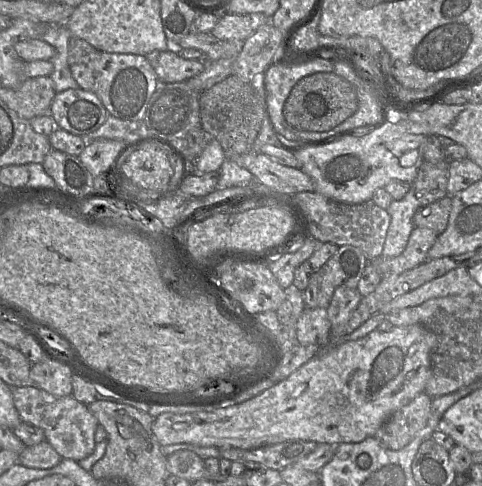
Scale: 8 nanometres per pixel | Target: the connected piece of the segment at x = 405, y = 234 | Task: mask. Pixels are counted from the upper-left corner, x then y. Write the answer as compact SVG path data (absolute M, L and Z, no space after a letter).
M413 183L401 200L393 200L387 209L390 224L387 230L382 257L399 256L406 248L409 236L414 228L413 218L421 207L415 196Z

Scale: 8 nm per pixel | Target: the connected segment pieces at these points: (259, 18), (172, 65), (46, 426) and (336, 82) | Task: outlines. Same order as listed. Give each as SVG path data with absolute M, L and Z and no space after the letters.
M226 13L219 18L210 33L221 40L243 42L258 28L269 22L271 22L271 17L262 13Z
M171 45L166 51L154 51L146 55L160 83L186 82L205 69L205 60L191 60L177 53L182 47Z
M34 385L11 387L13 403L21 420L41 428L47 441L62 459L76 462L87 458L95 449L95 431L99 422L89 407L73 396L55 396Z
M317 72L300 79L283 106L286 122L298 130L328 131L343 123L358 109L354 86L333 72Z

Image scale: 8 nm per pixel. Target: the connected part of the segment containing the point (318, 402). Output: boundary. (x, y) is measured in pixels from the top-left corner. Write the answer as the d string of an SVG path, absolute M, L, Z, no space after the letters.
M421 325L393 327L389 332L379 332L375 329L361 339L335 345L331 350L320 351L317 356L300 366L287 378L242 403L225 408L218 408L211 412L194 412L187 414L162 413L154 419L152 431L161 446L188 443L200 447L233 447L250 450L290 440L313 441L318 444L327 443L332 445L338 445L340 443L358 443L368 437L374 437L382 424L395 411L409 403L419 393L424 392L425 385L430 378L430 353L436 345L437 337L435 334Z

